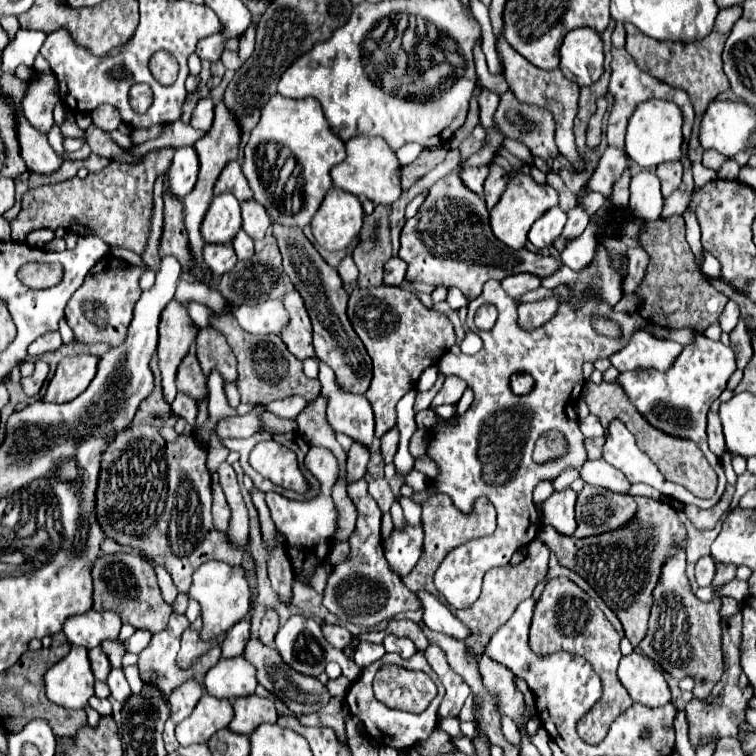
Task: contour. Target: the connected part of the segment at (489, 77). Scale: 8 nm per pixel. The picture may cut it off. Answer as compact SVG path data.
M477 42L477 46L473 46L473 58L475 58L478 81L483 87L495 92L499 96L509 90L509 85L502 74L495 76L489 72L485 54L481 50L481 42Z

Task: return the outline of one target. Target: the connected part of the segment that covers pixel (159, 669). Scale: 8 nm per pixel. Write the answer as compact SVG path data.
M173 612L171 618L169 618L167 628L165 628L163 632L159 632L159 634L153 634L153 636L151 636L151 642L147 644L147 648L143 648L143 650L139 652L139 662L137 662L137 666L139 666L141 682L143 682L143 684L155 684L155 686L161 690L161 694L163 694L165 700L169 698L169 694L171 694L177 686L181 686L181 682L187 682L187 680L193 680L193 678L195 678L195 680L203 680L203 676L207 674L207 670L209 670L217 660L221 660L221 648L215 646L215 648L209 650L205 656L201 656L189 670L181 670L181 668L177 666L177 652L179 652L181 634L183 634L187 628L189 628L187 616Z

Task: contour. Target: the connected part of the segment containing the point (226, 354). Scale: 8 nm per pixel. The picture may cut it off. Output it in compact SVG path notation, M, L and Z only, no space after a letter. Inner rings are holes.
M213 328L199 330L195 348L197 348L195 356L199 360L199 366L205 374L205 378L209 378L209 374L213 370L217 370L223 376L225 384L229 384L237 378L237 360L231 354L227 340L217 330L213 330Z

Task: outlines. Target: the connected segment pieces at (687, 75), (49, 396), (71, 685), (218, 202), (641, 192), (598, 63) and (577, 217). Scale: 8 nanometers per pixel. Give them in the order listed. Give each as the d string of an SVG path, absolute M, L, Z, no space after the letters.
M741 6L719 10L713 32L709 36L705 36L703 40L691 42L691 44L681 44L681 42L671 42L671 40L665 40L665 42L653 40L653 38L641 34L641 30L637 30L633 24L625 22L625 32L627 32L625 48L629 50L629 54L633 56L633 60L637 62L637 66L641 70L645 70L653 78L657 78L669 86L685 90L695 108L695 116L699 118L699 116L703 116L707 104L711 100L715 100L715 96L719 96L721 92L725 92L729 88L729 80L723 72L721 52L723 52L723 44L729 36L729 30L733 28L733 24L739 18L741 18Z
M79 354L71 358L63 358L57 366L55 376L51 378L47 392L43 396L45 402L69 402L79 396L97 372L97 356Z
M71 646L71 652L45 672L47 696L63 708L83 708L93 696L93 672L87 650Z
M229 192L215 196L201 222L203 240L215 242L215 244L225 244L235 238L239 228L241 228L239 200L233 198L233 194L229 194Z
M643 170L631 178L631 206L639 220L661 218L663 196L659 190L659 178L653 172Z
M571 30L561 44L561 72L577 86L591 86L603 74L603 42L595 30Z
M581 208L569 210L567 216L569 216L569 218L567 218L567 224L565 224L565 228L563 228L561 238L565 238L567 242L573 242L573 240L577 240L577 238L583 234L583 230L587 228L589 216L587 216Z

